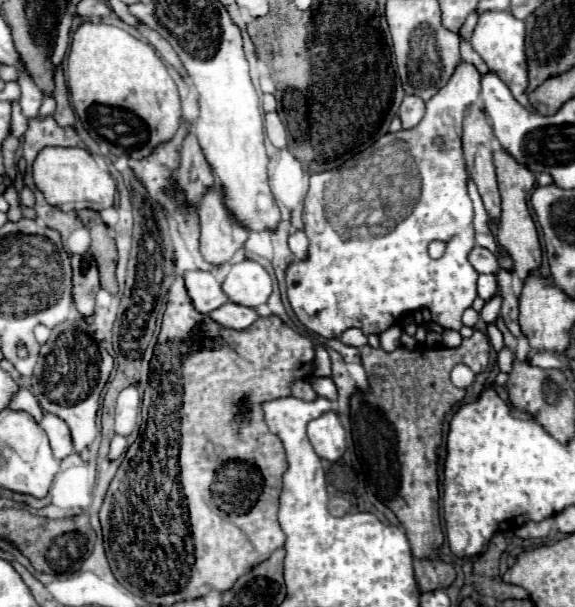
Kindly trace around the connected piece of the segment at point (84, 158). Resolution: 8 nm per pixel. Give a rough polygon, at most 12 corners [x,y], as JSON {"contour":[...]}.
{"contour":[[45,147],[35,187],[61,211],[113,205],[115,179],[85,149]]}

